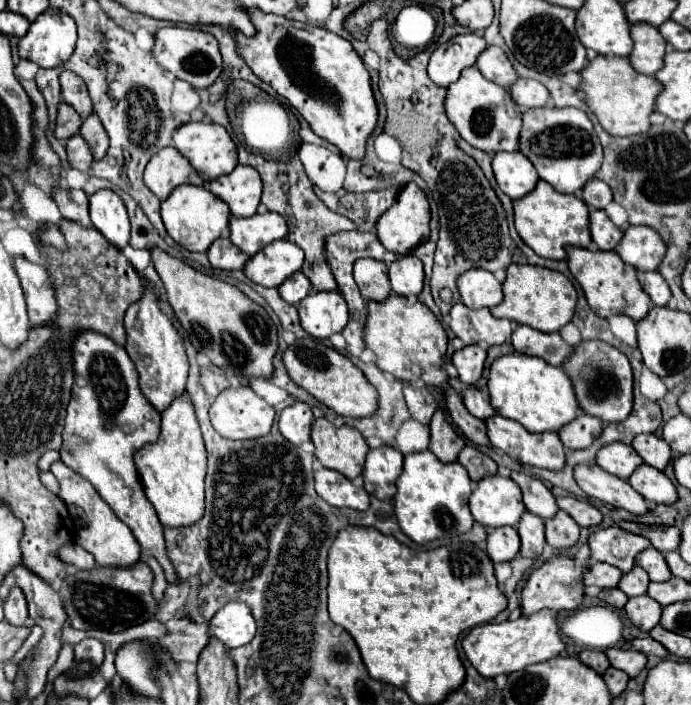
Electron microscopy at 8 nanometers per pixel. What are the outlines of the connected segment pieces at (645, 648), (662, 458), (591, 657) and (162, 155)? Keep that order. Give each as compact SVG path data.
M648 636L648 638L642 638L642 640L632 640L632 648L638 650L638 652L642 652L642 654L646 654L646 656L654 654L654 656L664 658L664 656L668 654L668 650L666 650L660 642L652 640L650 636Z
M648 434L648 436L636 436L636 440L632 442L632 448L642 456L644 464L648 466L654 466L658 470L664 470L670 462L670 448L668 444L654 436L654 434Z
M582 650L580 656L578 656L586 666L590 666L592 670L596 670L598 674L606 672L606 668L610 666L606 654L602 650Z
M166 146L152 156L144 172L144 182L160 200L164 200L176 186L184 182L194 186L202 184L198 172L180 152L176 152L174 146Z

